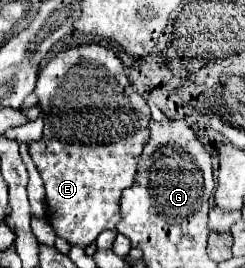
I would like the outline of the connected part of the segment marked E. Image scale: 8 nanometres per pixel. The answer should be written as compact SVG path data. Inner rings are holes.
M99 44L61 50L39 74L33 94L41 106L45 130L43 138L29 146L29 154L45 184L47 220L55 234L65 238L71 246L87 248L103 230L113 230L119 222L121 194L135 180L137 158L149 138L147 126L151 122L151 110L131 88L117 54Z

